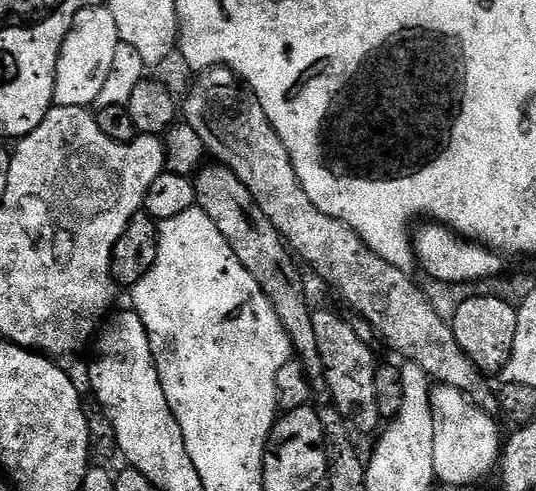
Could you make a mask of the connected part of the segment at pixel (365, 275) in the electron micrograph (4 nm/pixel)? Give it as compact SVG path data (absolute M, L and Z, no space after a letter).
M221 66L201 71L197 76L200 77L197 78L196 85L189 90L188 97L185 100L183 97L182 100L183 119L198 132L205 149L211 155L213 152L216 155L213 157L219 163L225 164L227 168L234 170L234 174L238 174L238 178L242 178L246 190L254 194L254 202L258 202L266 218L274 222L289 249L305 265L308 263L310 267L316 268L317 274L353 308L351 311L370 322L370 326L376 328L377 337L381 341L384 339L398 355L405 356L405 361L422 366L433 381L464 392L482 411L499 413L500 402L494 388L492 392L491 386L488 385L489 377L481 372L478 366L474 366L474 362L470 362L462 346L458 346L458 338L454 338L451 323L436 313L435 306L424 297L423 290L408 277L409 273L371 252L353 228L322 214L318 206L310 202L310 194L302 190L298 174L290 162L290 154L286 154L286 146L282 146L282 138L278 138L274 126L270 126L266 118L266 110L262 110L258 98L241 83L237 73Z

